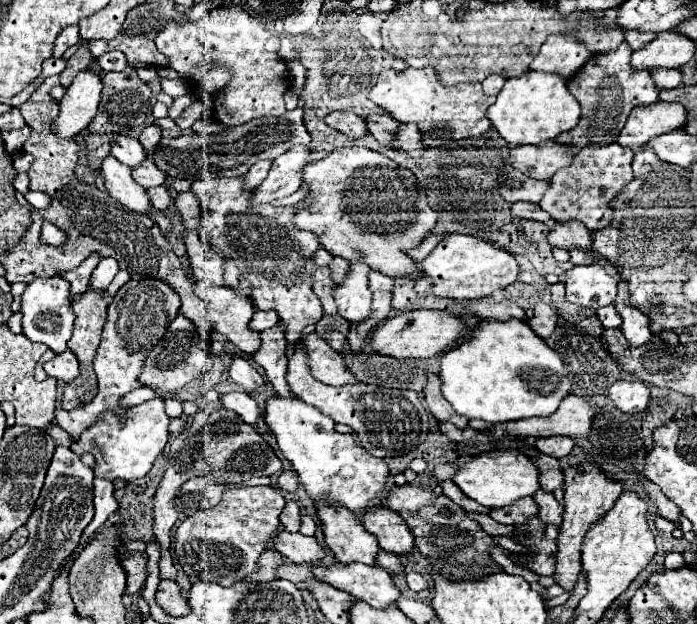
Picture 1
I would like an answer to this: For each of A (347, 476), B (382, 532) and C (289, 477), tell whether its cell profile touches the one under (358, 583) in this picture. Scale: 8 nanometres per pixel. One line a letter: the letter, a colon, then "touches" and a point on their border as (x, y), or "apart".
A: apart
B: apart
C: apart

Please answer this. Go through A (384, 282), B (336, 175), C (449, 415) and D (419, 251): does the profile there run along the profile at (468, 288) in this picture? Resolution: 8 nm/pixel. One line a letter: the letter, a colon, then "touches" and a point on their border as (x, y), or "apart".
A: apart
B: touches (418, 268)
C: apart
D: touches (428, 253)

